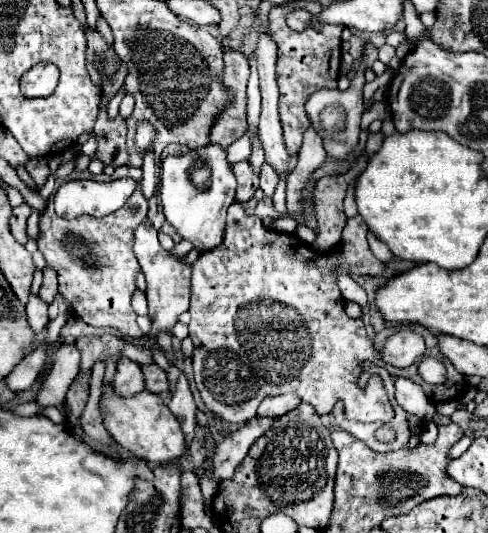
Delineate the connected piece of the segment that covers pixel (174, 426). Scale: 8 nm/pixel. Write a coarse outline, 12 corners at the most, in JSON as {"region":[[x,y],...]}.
{"region":[[105,386],[105,428],[149,464],[189,454],[177,418],[157,394],[119,398]]}

